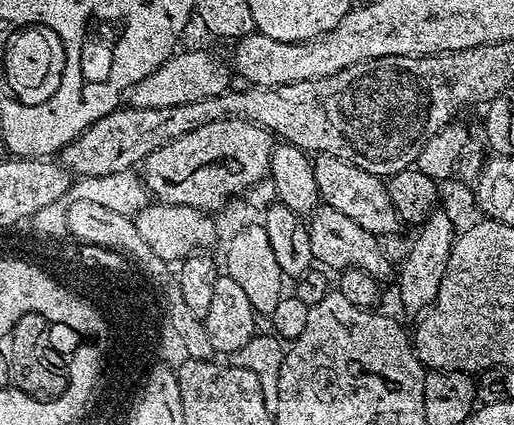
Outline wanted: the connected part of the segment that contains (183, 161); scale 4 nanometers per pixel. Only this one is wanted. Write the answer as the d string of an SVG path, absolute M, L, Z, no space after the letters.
M226 116L216 122L204 122L204 126L196 126L191 132L180 134L175 140L152 150L140 165L140 179L157 203L194 207L198 211L214 214L217 208L225 206L226 200L233 196L241 197L256 182L269 177L275 143L269 129L260 127L252 120Z

